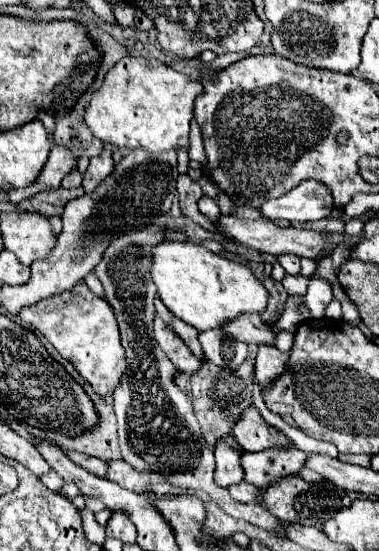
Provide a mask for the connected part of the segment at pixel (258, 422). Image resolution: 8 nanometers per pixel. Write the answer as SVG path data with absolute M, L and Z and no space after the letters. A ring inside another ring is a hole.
M247 407L241 415L241 419L237 421L237 425L233 427L235 441L239 441L239 445L245 451L259 451L259 449L267 449L267 447L275 447L275 445L283 445L283 447L291 447L293 441L279 431L277 427L269 425L257 407Z

